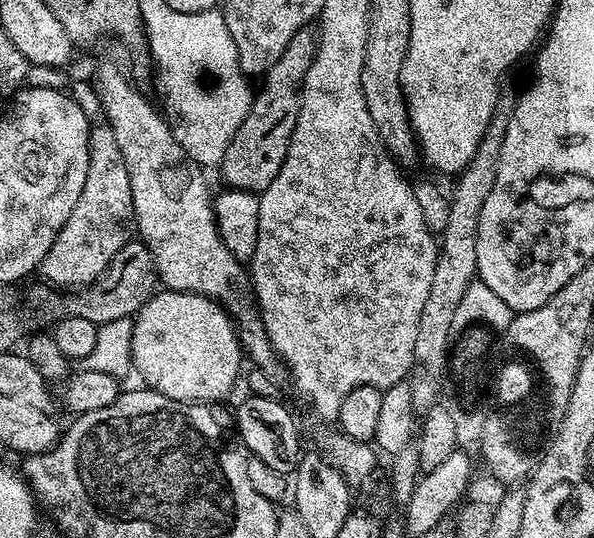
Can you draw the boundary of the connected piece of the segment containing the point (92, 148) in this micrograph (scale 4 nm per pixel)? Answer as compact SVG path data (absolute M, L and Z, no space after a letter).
M96 122L89 137L89 173L85 173L85 185L81 188L81 197L77 197L77 205L73 205L73 213L69 213L69 221L61 225L61 233L57 233L57 241L53 241L49 253L45 253L37 268L38 274L43 274L44 284L56 289L88 287L94 279L102 275L117 252L124 245L132 242L137 228L133 209L133 189L129 185L130 176L129 169L125 169L125 156L121 153L121 145L117 145L117 140L113 138L110 123Z

